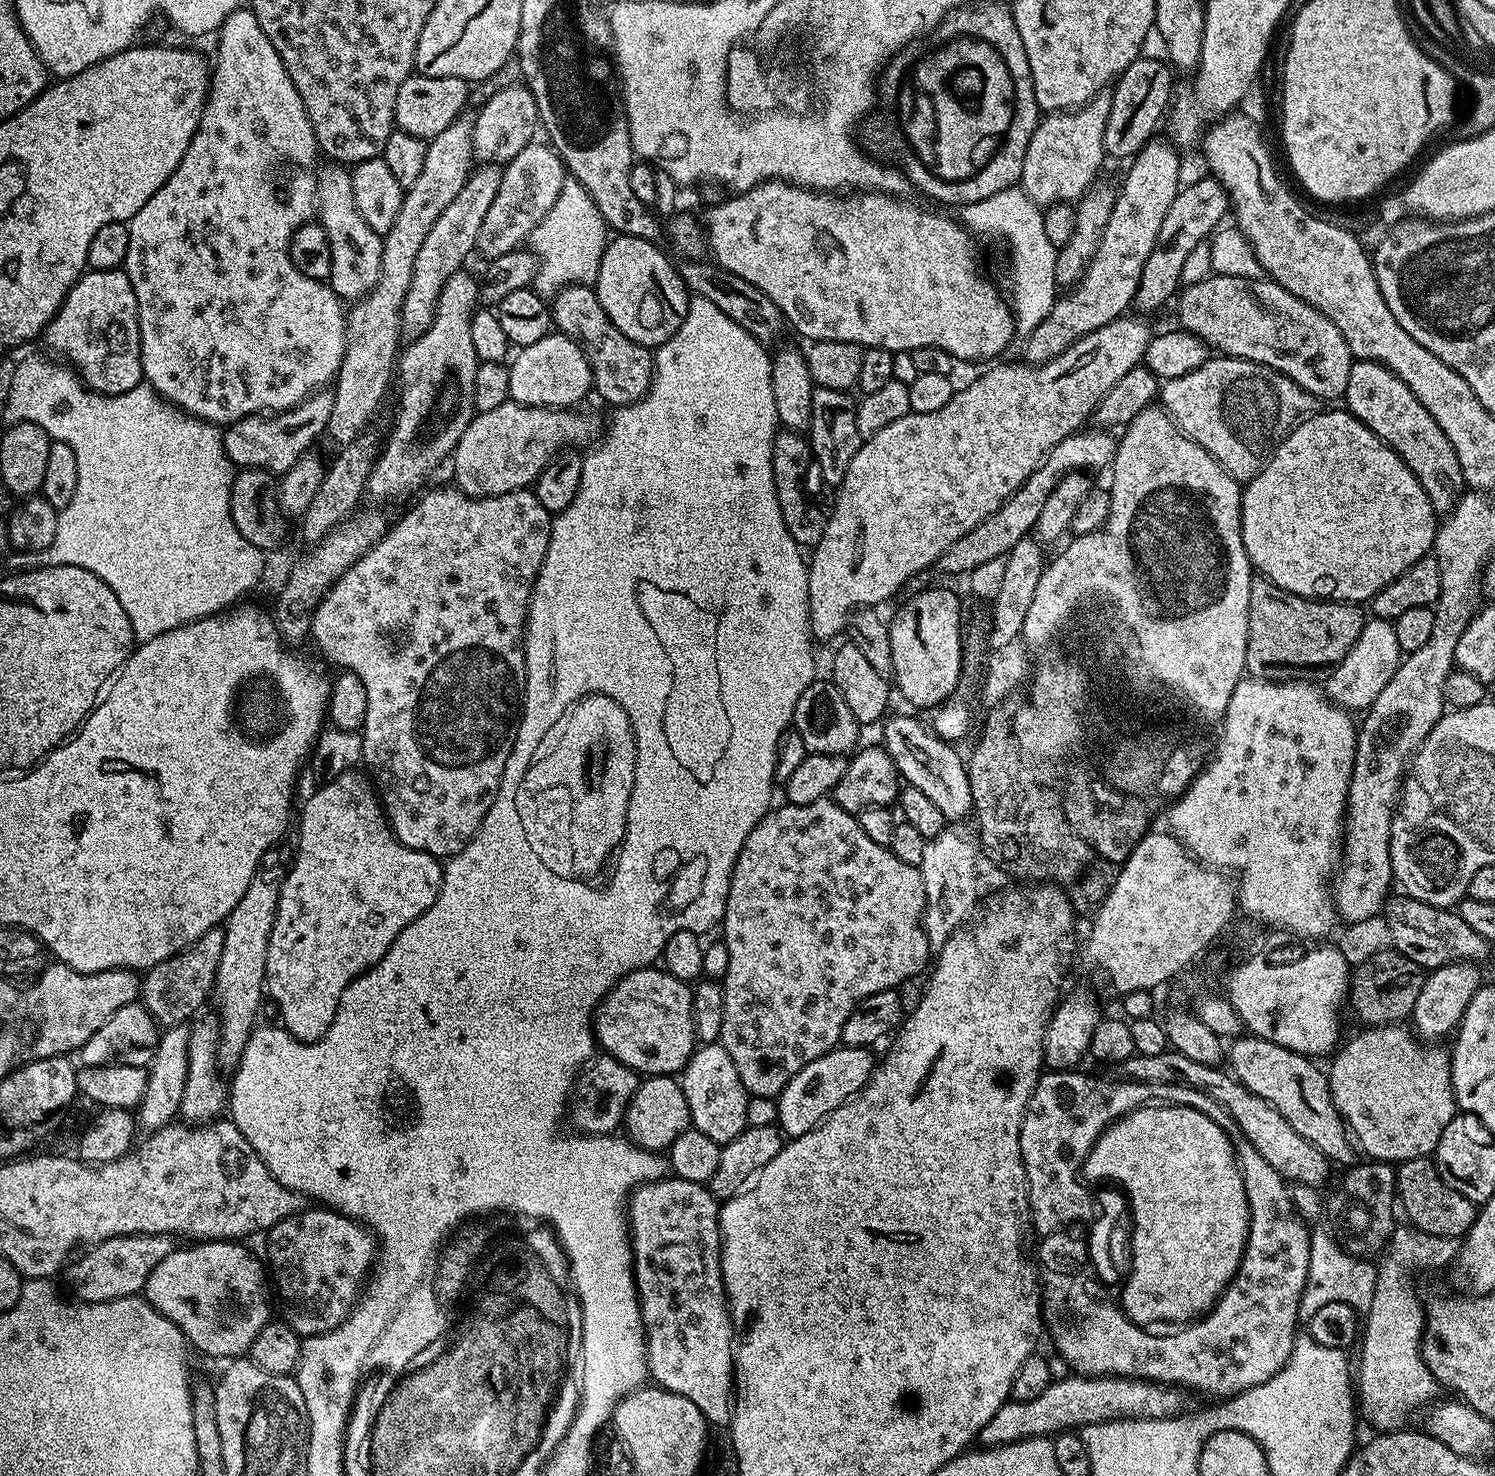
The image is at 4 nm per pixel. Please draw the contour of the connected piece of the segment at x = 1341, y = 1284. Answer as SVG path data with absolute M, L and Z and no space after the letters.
M1324 1230L1311 1233L1310 1266L1307 1268L1307 1284L1300 1299L1301 1319L1314 1316L1319 1307L1331 1302L1345 1302L1357 1312L1364 1314L1371 1308L1377 1280L1377 1267L1363 1257L1352 1255L1330 1238Z

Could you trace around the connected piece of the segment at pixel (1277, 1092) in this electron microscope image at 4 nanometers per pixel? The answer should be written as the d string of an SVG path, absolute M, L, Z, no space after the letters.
M1241 1034L1231 1041L1226 1052L1226 1064L1232 1075L1242 1082L1242 1086L1246 1086L1246 1090L1258 1094L1258 1098L1266 1098L1266 1102L1270 1102L1274 1110L1278 1110L1278 1114L1282 1114L1282 1118L1286 1118L1286 1122L1290 1122L1290 1126L1294 1126L1294 1130L1298 1130L1298 1134L1306 1138L1306 1142L1318 1146L1318 1150L1322 1150L1322 1154L1328 1157L1329 1161L1336 1163L1337 1160L1338 1163L1344 1164L1343 1166L1353 1163L1353 1141L1350 1139L1350 1133L1343 1118L1340 1117L1340 1112L1334 1106L1334 1098L1325 1069L1323 1067L1320 1069L1316 1065L1319 1063L1313 1062L1309 1057L1301 1056L1294 1050L1286 1050L1272 1040L1263 1040L1261 1036L1251 1034Z

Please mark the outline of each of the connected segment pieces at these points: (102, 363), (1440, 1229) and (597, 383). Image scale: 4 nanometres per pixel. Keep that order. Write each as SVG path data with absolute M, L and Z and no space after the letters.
M120 268L88 270L79 276L56 311L56 317L44 328L43 340L53 352L49 353L71 365L93 392L117 396L134 390L142 382L138 302L130 278Z
M1427 1156L1405 1160L1396 1168L1396 1196L1399 1207L1401 1204L1404 1207L1405 1214L1408 1215L1407 1223L1420 1231L1425 1231L1426 1234L1460 1238L1476 1221L1477 1205L1472 1204L1470 1198L1462 1198L1462 1194L1458 1194L1458 1190L1450 1190L1450 1186L1446 1186L1446 1182L1442 1182L1435 1163Z
M568 284L557 291L550 304L552 323L559 331L573 337L592 371L592 387L595 395L600 395L606 403L616 408L625 408L648 393L652 385L654 356L641 344L635 344L602 310L602 302L598 302L595 287L586 284Z

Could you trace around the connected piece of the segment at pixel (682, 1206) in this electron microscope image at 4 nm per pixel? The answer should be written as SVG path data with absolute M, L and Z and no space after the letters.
M673 1175L650 1184L641 1184L635 1189L626 1205L626 1219L632 1241L636 1294L640 1297L640 1317L644 1323L649 1377L667 1391L690 1398L690 1402L702 1410L709 1425L731 1425L734 1337L720 1273L720 1204L705 1185L686 1182L681 1176Z

